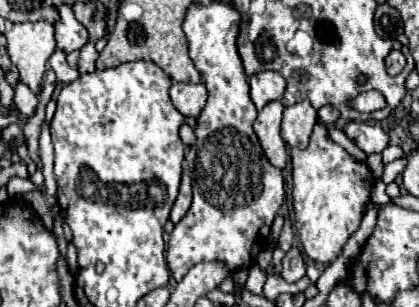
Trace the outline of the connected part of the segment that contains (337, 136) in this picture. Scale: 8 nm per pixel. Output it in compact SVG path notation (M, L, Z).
M330 126L330 140L334 140L336 144L340 144L342 148L346 148L346 150L356 158L356 160L366 162L368 154L366 154L366 152L360 152L360 148L356 148L356 144L352 144L352 140L348 140L348 136L346 136L342 130L338 130L338 128Z

